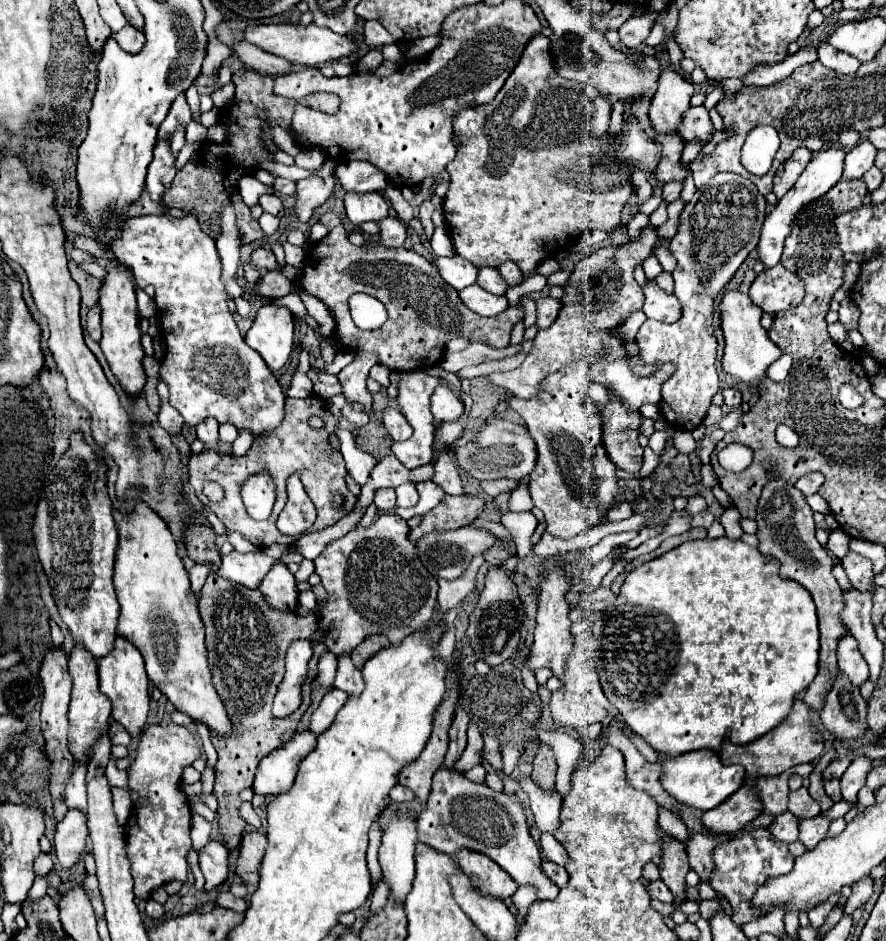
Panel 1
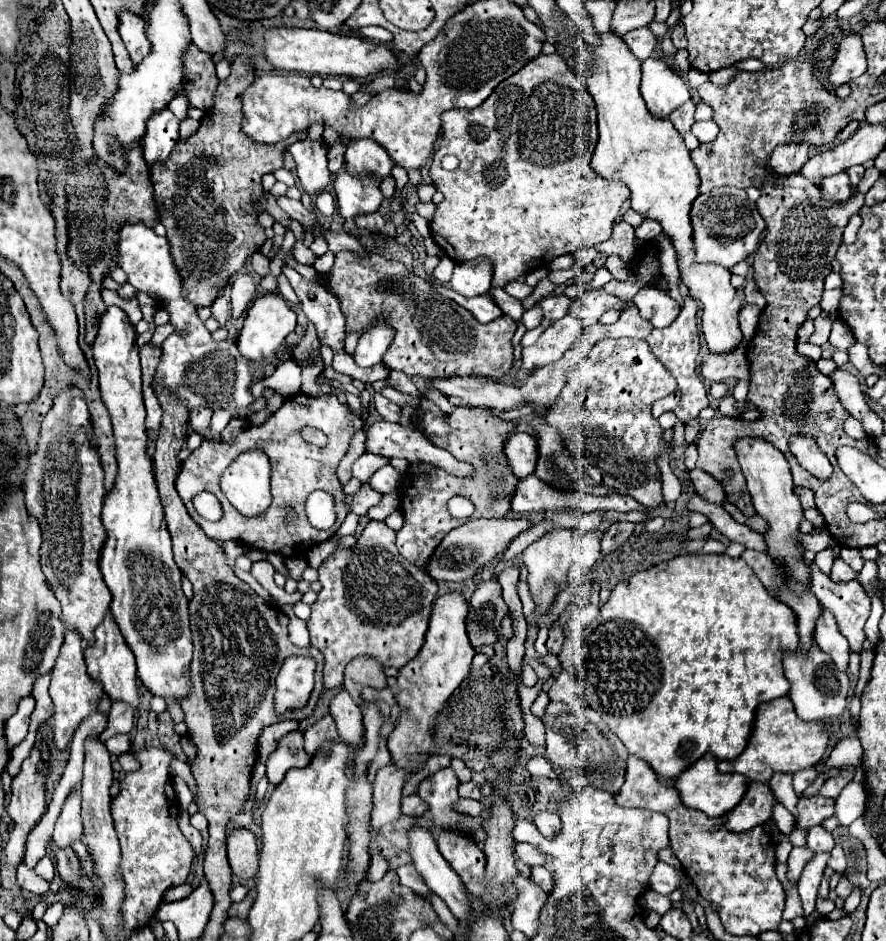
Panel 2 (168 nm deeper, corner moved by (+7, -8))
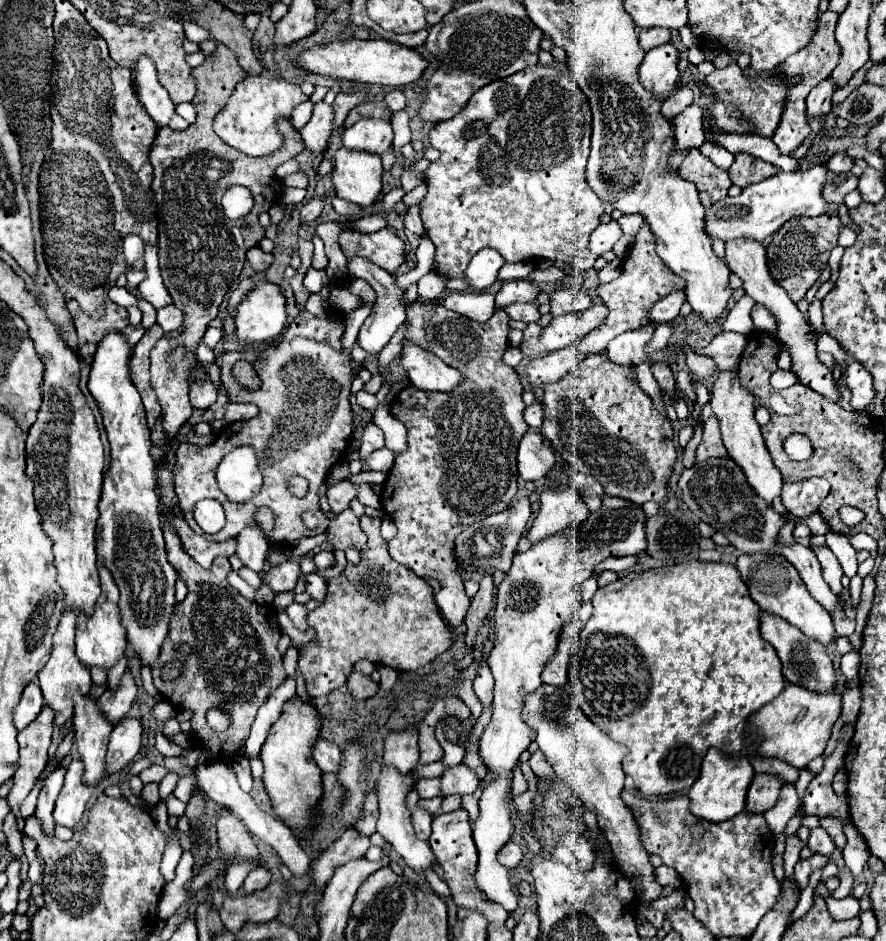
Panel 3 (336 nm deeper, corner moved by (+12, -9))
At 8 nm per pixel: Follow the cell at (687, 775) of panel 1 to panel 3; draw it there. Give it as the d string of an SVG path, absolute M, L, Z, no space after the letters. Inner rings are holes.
M716 748L708 750L704 756L704 762L702 762L702 768L700 768L700 776L688 790L692 814L698 818L704 818L708 822L730 820L732 816L736 816L738 812L744 810L746 790L748 790L752 778L754 778L754 770L746 756L730 758Z

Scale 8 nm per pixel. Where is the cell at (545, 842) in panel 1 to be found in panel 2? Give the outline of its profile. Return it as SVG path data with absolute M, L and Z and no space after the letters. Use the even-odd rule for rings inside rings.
M517 843L515 845L515 855L525 865L543 865L545 863L545 855L539 849L535 849L533 845L529 845L529 843Z

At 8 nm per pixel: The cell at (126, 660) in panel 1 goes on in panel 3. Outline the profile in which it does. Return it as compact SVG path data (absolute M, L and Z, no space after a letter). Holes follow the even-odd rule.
M98 568L100 570L100 584L102 584L102 594L96 602L96 610L94 616L86 618L86 616L78 616L78 624L76 624L76 656L80 658L80 662L86 668L102 668L102 670L110 670L112 666L118 664L118 660L124 658L126 654L126 632L124 626L120 622L120 610L118 610L118 588L110 576L108 570Z

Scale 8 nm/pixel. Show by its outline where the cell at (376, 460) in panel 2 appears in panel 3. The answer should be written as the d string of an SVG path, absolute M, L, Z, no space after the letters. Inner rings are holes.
M382 448L382 450L372 452L372 454L364 460L364 464L366 464L370 470L380 470L380 472L388 474L390 468L392 468L392 464L394 464L394 454L392 454L388 448Z

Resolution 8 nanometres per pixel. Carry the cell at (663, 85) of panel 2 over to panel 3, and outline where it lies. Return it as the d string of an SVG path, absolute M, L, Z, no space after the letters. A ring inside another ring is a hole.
M672 44L648 50L638 68L640 84L644 84L656 100L666 100L676 94L678 76L678 50Z

